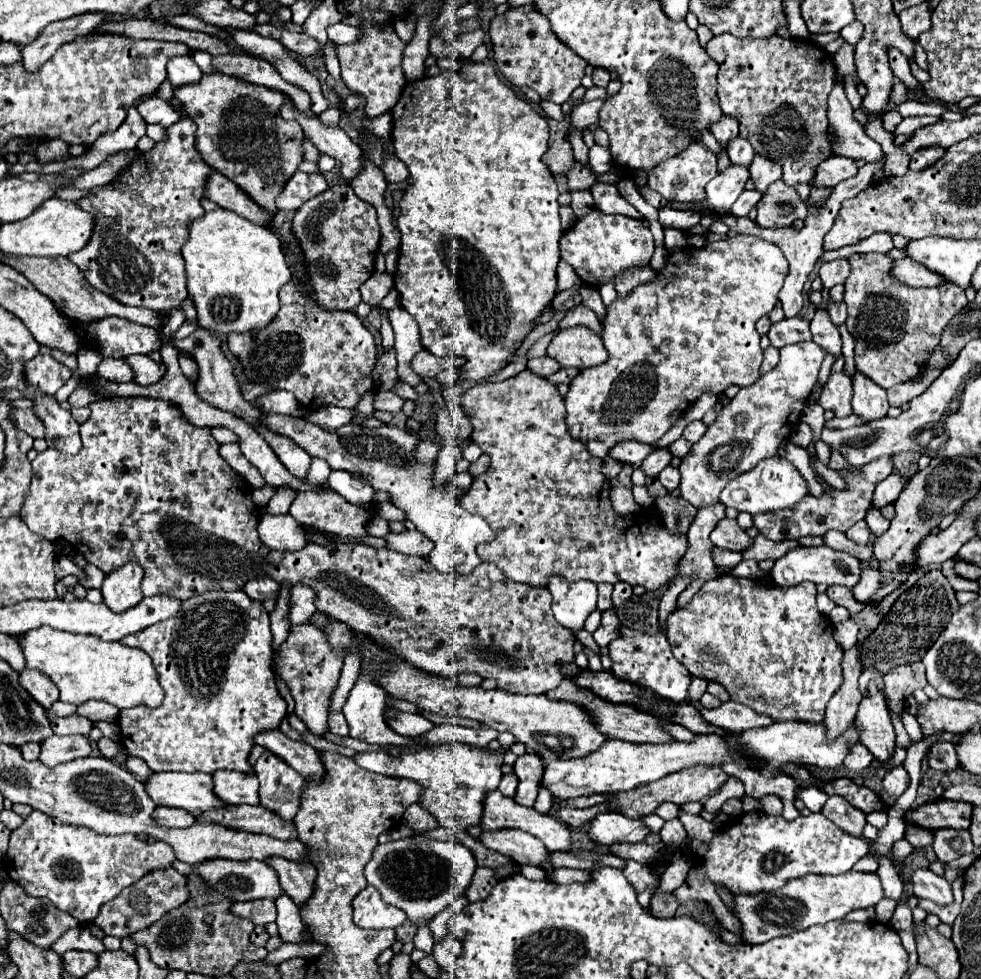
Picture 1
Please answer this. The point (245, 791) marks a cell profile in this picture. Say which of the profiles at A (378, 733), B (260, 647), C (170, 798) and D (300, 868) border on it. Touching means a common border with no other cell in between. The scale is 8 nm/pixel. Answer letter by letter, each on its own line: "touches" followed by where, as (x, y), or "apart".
A: apart
B: touches (232, 770)
C: touches (215, 792)
D: apart

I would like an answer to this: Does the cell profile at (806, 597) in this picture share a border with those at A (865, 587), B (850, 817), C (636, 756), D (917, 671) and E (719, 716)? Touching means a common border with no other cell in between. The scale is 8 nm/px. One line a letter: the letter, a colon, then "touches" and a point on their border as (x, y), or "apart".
A: apart
B: apart
C: touches (800, 720)
D: apart
E: touches (753, 709)

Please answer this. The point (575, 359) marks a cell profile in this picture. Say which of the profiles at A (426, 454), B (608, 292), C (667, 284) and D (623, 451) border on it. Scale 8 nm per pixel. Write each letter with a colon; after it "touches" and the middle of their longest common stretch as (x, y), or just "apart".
A: apart
B: apart
C: touches (600, 363)
D: apart

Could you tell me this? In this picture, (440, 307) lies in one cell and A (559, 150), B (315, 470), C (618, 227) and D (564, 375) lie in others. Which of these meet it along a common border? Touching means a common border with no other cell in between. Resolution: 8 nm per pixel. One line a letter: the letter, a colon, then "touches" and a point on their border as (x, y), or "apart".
A: touches (545, 163)
B: apart
C: touches (559, 244)
D: apart

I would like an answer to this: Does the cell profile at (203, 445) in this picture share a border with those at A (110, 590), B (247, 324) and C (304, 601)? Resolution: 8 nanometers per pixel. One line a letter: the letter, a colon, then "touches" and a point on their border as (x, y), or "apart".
A: touches (143, 569)
B: apart
C: touches (312, 588)

